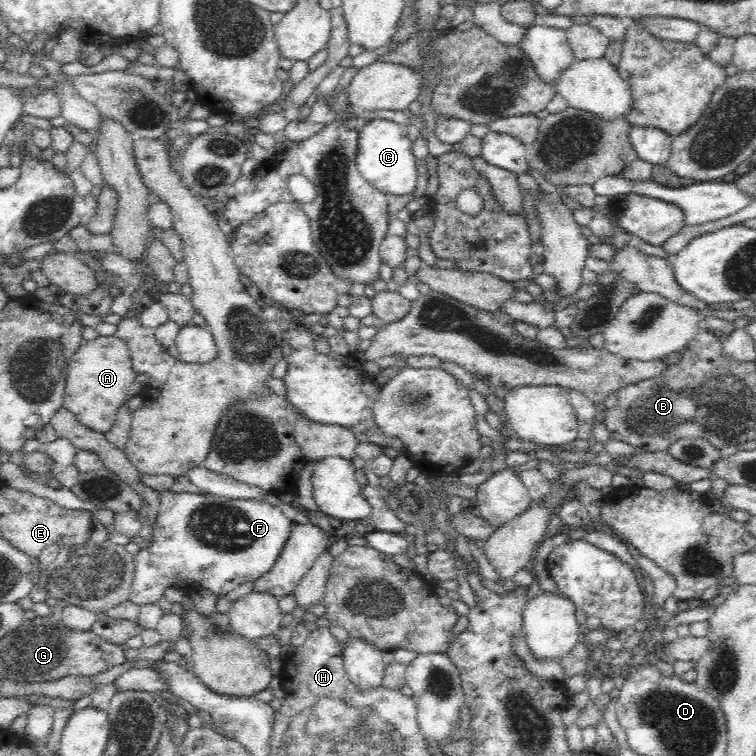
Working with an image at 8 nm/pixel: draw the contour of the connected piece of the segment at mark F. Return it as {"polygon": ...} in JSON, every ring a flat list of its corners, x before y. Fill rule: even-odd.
{"polygon":[[163,492,154,530,154,544,133,558,135,579,130,600,142,604,154,604,162,598,168,586,175,586,174,580,182,576,192,583,192,592,201,586,212,590,214,594,227,595,240,584,255,581,273,567,282,553,294,524,284,515,284,511,275,505,257,500,236,500,221,496]]}

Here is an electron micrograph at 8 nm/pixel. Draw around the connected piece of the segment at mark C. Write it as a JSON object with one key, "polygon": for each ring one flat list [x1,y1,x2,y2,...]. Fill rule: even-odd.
{"polygon":[[372,119,360,131,358,140,357,167,362,176,380,192,404,196,416,190,418,164,414,156,412,141,407,135,407,126,386,119]]}

